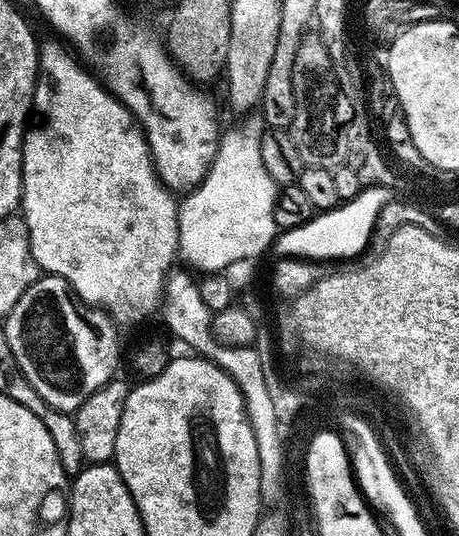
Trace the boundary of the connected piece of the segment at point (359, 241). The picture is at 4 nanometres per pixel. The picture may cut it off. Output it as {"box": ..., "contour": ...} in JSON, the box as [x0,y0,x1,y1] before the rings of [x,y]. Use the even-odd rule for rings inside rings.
{"box":[273,185,393,262],"contour":[[[378,185],[364,187],[356,197],[334,209],[314,215],[306,224],[295,229],[282,231],[273,244],[274,253],[280,257],[296,257],[314,262],[355,256],[366,246],[372,230],[376,229],[379,212],[392,200],[393,192],[390,188]]]}

